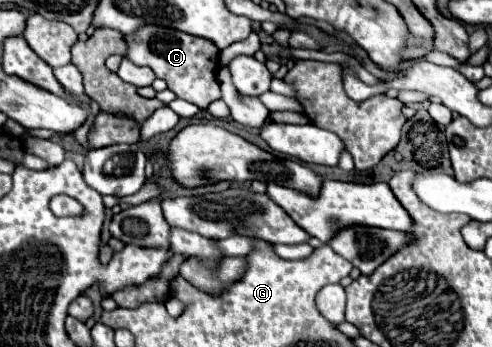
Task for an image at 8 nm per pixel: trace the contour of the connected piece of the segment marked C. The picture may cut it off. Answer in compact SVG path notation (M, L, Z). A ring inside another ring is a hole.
M144 25L132 35L126 35L128 41L128 59L136 65L150 67L156 77L164 79L168 83L168 89L176 93L176 97L186 99L200 109L206 109L210 101L218 99L222 95L220 83L218 83L218 47L210 43L208 39L192 37L188 33L180 33L176 29L166 29L158 25Z

